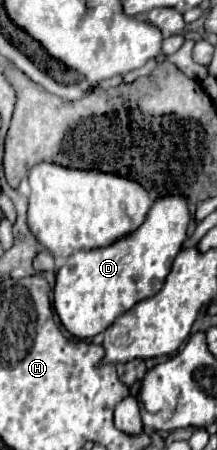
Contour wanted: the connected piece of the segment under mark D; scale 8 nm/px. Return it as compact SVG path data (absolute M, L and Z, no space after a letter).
M166 194L152 204L146 220L134 232L118 238L110 246L74 252L58 270L54 286L54 308L64 328L80 340L90 340L102 334L134 304L158 294L176 254L188 238L186 228L190 218L186 196Z

